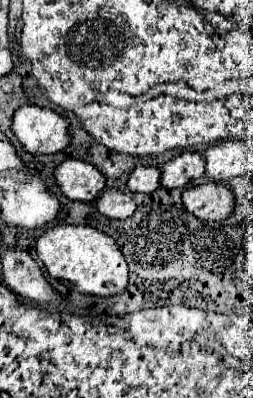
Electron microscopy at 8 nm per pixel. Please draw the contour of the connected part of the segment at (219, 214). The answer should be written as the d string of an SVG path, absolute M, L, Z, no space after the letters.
M204 183L182 193L184 207L202 221L222 221L234 209L234 195L222 183Z

